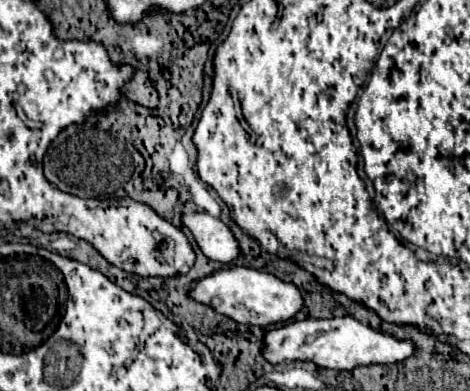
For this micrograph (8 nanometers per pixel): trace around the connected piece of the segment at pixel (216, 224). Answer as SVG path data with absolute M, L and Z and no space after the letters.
M194 212L184 214L184 224L192 230L198 246L210 260L228 264L240 256L240 244L222 220L206 212Z

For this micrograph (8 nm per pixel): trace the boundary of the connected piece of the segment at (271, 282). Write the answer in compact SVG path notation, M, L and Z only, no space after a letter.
M224 268L216 274L210 274L196 282L192 288L192 298L212 306L216 312L240 322L240 324L258 324L270 326L276 322L288 322L304 308L302 292L296 284L284 282L274 274L258 272L252 268Z

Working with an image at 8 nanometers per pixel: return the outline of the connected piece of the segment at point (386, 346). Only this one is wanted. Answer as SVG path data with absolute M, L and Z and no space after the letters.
M352 316L332 320L304 320L292 322L284 328L272 330L264 336L264 356L268 362L278 364L286 360L310 360L320 368L352 370L366 364L394 364L410 358L416 352L410 338L396 338L388 332L376 330Z

